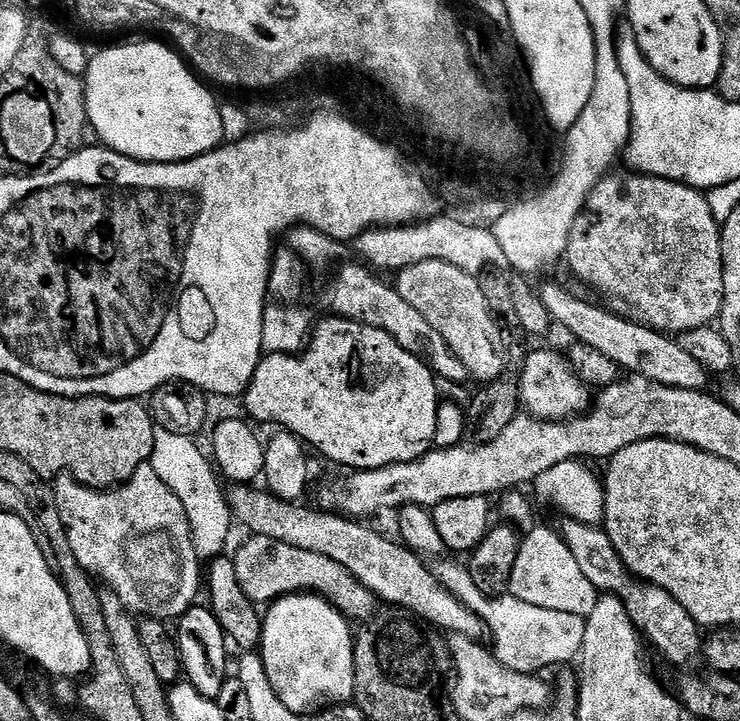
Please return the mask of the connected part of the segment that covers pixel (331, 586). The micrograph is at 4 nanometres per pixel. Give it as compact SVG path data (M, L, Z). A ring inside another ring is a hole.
M249 535L248 541L234 552L238 582L246 594L246 598L256 606L268 606L282 596L311 594L320 596L337 610L348 617L349 621L367 622L378 611L378 599L374 593L350 570L324 554L314 554L310 550L298 550L298 546L290 546L278 538Z

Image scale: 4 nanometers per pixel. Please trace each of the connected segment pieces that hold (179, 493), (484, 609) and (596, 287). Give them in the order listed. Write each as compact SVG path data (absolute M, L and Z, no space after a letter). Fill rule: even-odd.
M157 427L150 463L158 478L162 478L162 482L166 482L166 486L174 490L178 502L182 502L186 510L186 518L190 522L192 541L201 561L211 562L227 549L224 547L228 544L228 535L232 532L234 517L228 506L225 485L213 461L209 459L206 452L204 457L203 450L195 442L191 435Z
M476 594L473 597L473 600L467 601L468 609L484 619L484 626L490 633L490 640L492 636L491 647L497 659L506 667L513 668L514 671L535 673L538 669L536 667L540 664L540 656L579 657L586 634L584 618L532 606L509 594L491 598Z
M608 174L589 194L570 234L566 263L584 284L596 292L621 300L639 323L656 332L679 334L707 328L719 317L724 301L722 286L722 224L715 220L703 191L657 176Z

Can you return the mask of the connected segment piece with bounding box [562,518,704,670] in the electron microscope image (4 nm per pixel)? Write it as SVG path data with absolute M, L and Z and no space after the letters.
M569 518L564 522L564 542L574 554L579 569L586 574L586 578L593 583L597 591L600 594L616 596L623 602L637 632L647 641L649 639L674 667L692 670L696 663L699 665L704 655L702 629L686 610L686 606L682 606L682 602L678 602L678 598L674 598L666 590L637 580L622 562L618 550L614 548L614 542L610 542L608 535L599 527Z

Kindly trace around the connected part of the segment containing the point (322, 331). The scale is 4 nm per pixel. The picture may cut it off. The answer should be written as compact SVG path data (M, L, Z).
M331 318L315 325L310 339L302 352L297 355L286 353L267 353L256 367L254 378L248 383L247 392L243 393L242 401L248 407L247 415L253 421L261 420L264 424L280 424L281 429L291 432L297 439L303 441L309 449L317 448L328 460L341 464L347 470L367 470L370 468L385 468L391 464L411 464L433 451L435 445L435 430L438 426L438 414L442 409L440 396L436 393L437 377L433 369L417 353L407 352L400 345L400 341L394 339L386 330L378 330L374 326L358 320L345 320L343 318Z

